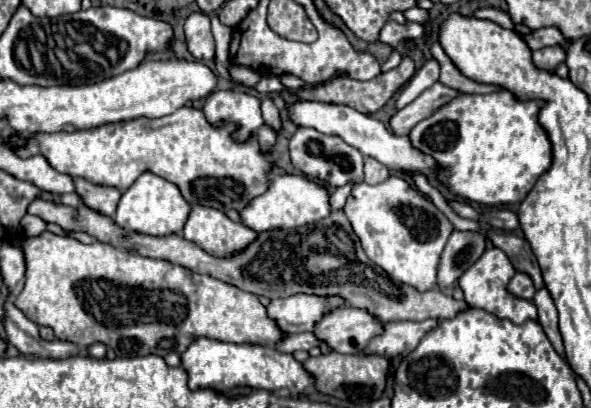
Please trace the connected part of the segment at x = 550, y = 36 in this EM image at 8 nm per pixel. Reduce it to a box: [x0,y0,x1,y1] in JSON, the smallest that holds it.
[522,27,566,51]

